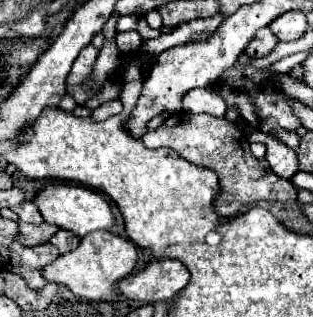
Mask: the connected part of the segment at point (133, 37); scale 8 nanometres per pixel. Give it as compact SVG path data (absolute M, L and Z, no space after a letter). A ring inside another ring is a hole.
M125 31L125 33L117 33L117 47L121 53L133 51L141 45L141 35L137 31Z

